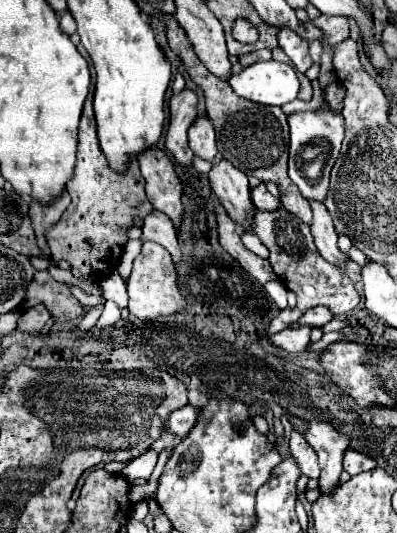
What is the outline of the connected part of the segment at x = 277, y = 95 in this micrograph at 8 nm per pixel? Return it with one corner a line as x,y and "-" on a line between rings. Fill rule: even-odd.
259,61
229,79
233,91
261,105
285,105
299,93
299,79
291,65

